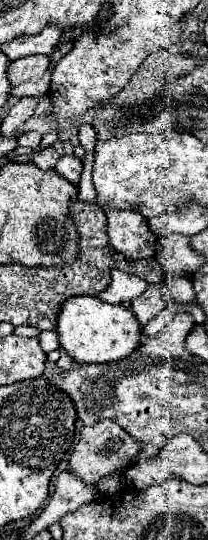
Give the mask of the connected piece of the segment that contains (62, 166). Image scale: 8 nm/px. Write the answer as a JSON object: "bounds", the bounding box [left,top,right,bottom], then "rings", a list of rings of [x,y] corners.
{"bounds":[56,155,82,185],"rings":[[[62,155],[60,161],[56,163],[56,171],[60,175],[64,175],[64,179],[68,179],[70,183],[78,185],[80,171],[82,171],[82,161],[76,155]]]}

